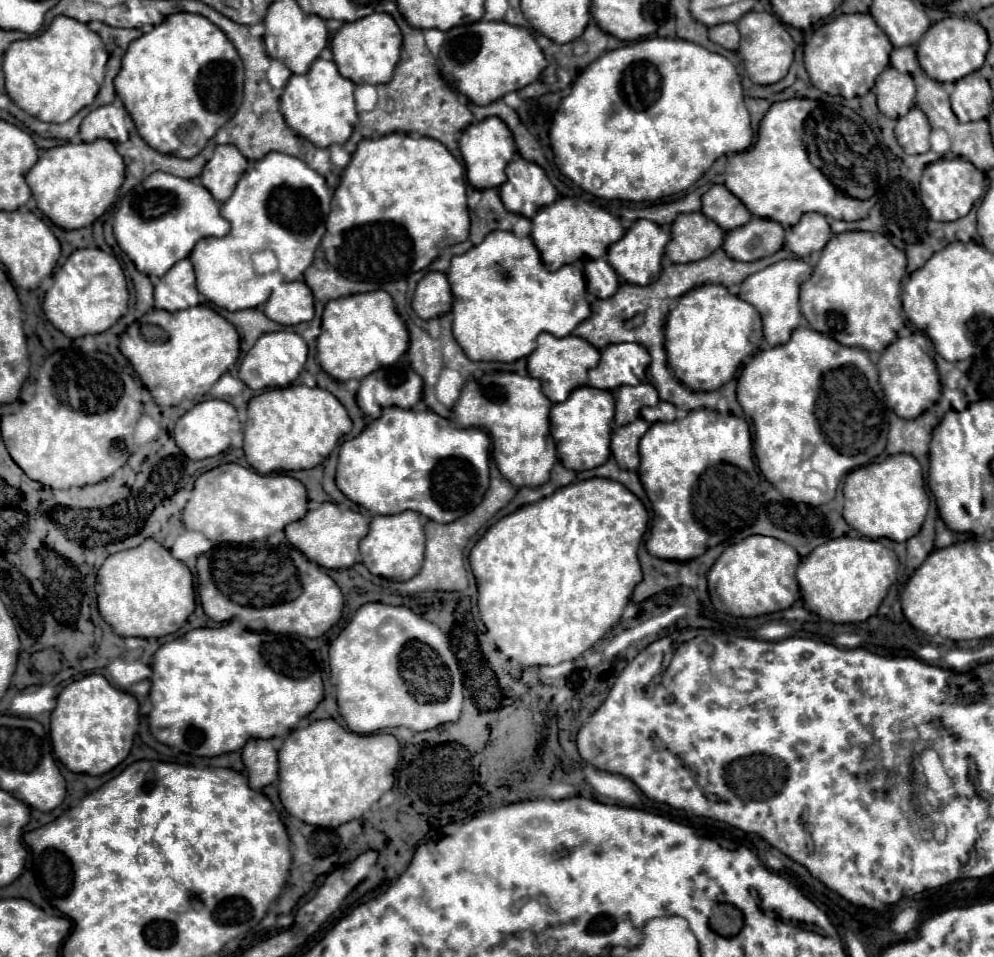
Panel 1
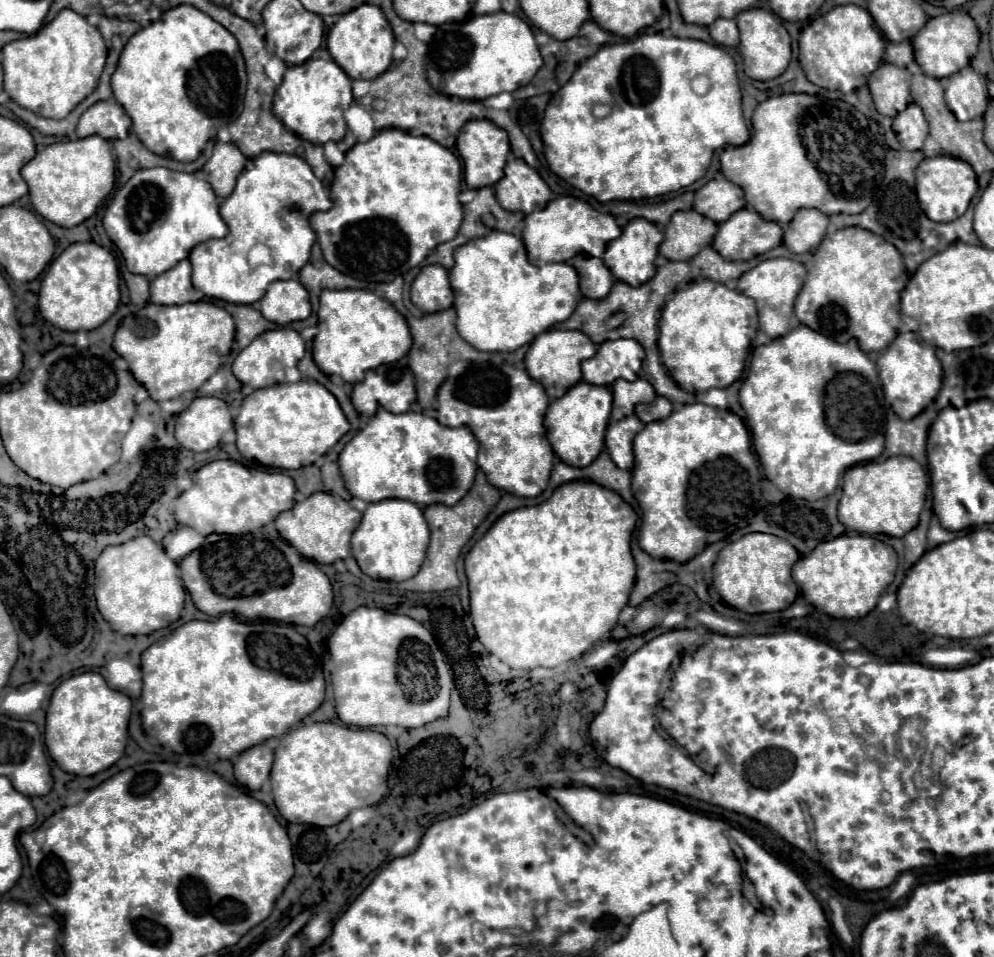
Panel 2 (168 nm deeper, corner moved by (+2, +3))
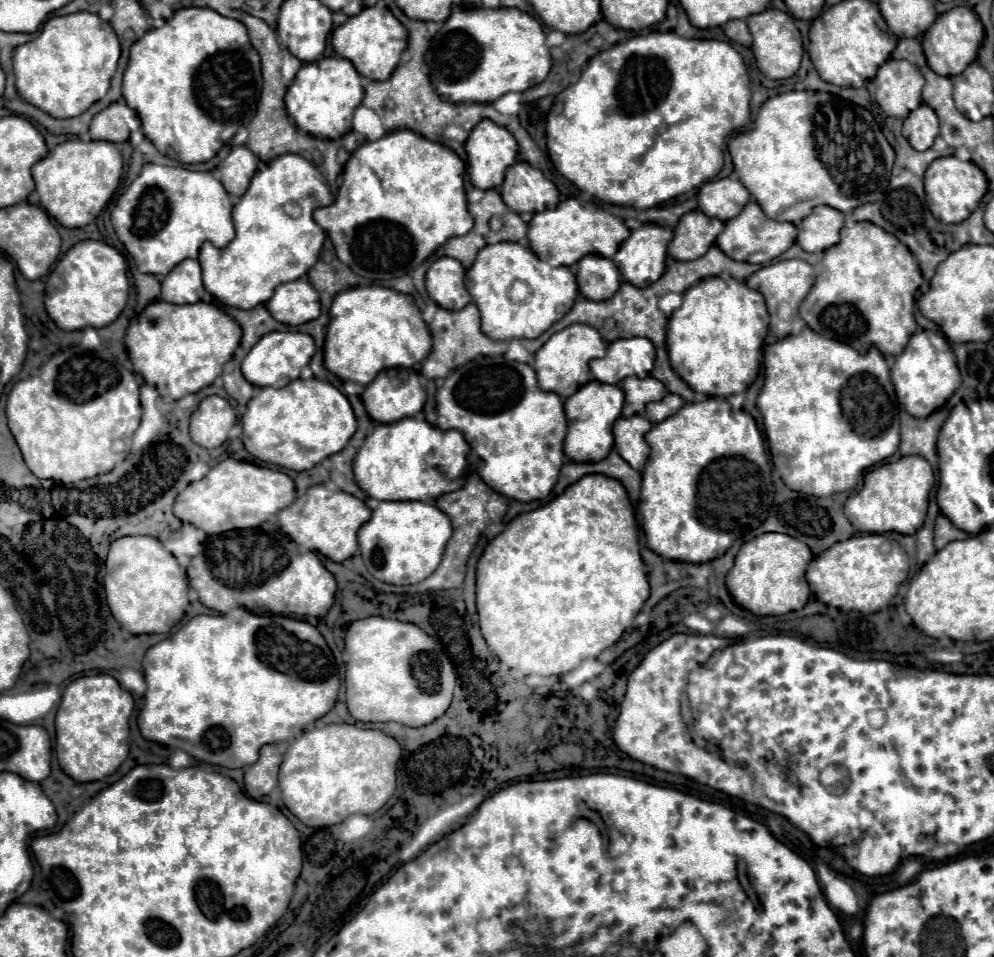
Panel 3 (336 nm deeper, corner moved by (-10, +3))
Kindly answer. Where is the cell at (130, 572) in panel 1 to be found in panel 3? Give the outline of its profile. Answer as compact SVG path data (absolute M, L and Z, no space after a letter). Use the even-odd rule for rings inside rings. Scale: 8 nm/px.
M121 537L111 543L105 565L107 565L107 577L105 577L107 605L123 629L127 629L133 635L167 633L183 617L185 605L189 603L187 577L185 577L185 571L179 567L177 559L157 539L153 539L153 537Z

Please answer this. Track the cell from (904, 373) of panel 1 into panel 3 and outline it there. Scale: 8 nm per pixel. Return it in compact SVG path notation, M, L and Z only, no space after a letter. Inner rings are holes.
M923 330L909 339L905 351L895 359L891 367L891 379L895 385L897 401L913 417L929 417L935 409L943 407L947 399L959 389L961 373L957 369L953 353L945 335L939 331Z

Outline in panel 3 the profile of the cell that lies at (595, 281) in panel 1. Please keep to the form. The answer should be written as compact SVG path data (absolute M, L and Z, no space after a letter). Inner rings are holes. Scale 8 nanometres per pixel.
M589 255L577 263L577 285L583 297L591 301L605 301L619 289L621 279L611 259Z

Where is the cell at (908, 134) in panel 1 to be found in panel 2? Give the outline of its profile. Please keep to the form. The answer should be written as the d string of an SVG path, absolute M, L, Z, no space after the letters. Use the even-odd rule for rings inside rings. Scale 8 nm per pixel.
M911 103L893 121L893 131L907 151L923 149L927 139L927 121L919 105Z

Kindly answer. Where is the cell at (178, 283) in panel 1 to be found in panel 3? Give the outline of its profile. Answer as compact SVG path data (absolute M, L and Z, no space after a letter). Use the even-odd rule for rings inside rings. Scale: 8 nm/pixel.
M195 259L181 261L161 281L161 297L169 303L210 303L214 299L201 283L201 267Z

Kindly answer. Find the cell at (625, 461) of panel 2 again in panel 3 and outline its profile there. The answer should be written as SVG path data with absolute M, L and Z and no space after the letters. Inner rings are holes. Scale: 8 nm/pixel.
M641 415L619 417L613 425L617 453L637 471L643 469L649 457L649 445L645 443L645 433L649 429L651 429L651 423Z

